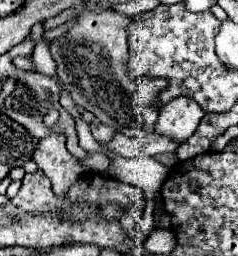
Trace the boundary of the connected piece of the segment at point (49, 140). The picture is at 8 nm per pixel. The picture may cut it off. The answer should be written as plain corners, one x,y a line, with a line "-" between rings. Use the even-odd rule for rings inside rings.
49,134
43,140
39,140
35,148
35,162
53,182
55,194
65,194
69,186
75,184
79,176
87,172
79,164
79,160
75,160
67,152
63,134

